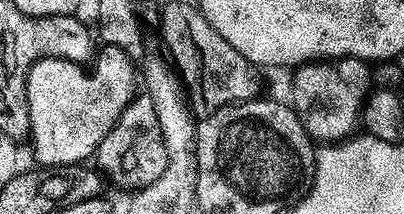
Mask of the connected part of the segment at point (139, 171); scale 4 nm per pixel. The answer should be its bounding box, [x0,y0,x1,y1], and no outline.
[94,93,166,189]

